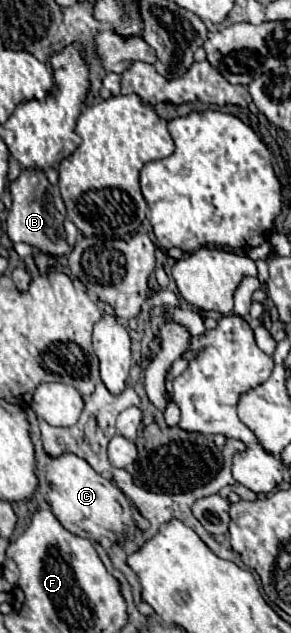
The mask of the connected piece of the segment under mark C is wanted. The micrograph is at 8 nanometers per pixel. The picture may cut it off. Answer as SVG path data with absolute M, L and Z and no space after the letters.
M62 453L58 457L52 457L52 461L44 467L44 473L48 481L46 501L64 529L86 537L92 543L98 541L98 537L116 541L118 535L126 531L128 523L132 521L128 497L112 481L96 473L84 459L74 453Z

